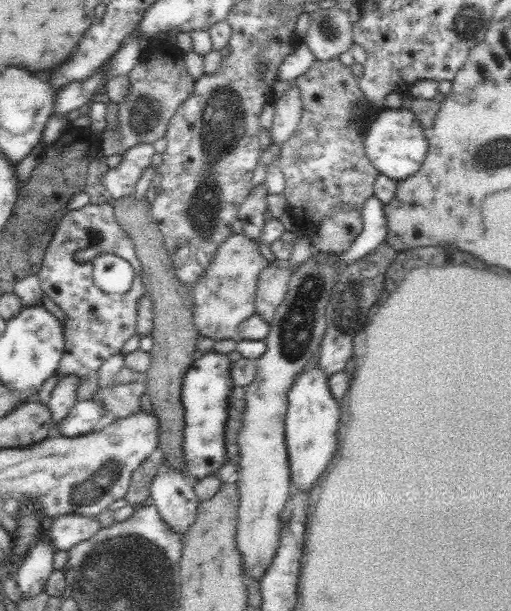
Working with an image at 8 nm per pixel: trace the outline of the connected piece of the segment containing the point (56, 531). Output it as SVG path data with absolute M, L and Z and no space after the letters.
M64 514L56 518L44 535L52 540L57 550L70 550L83 540L92 538L100 530L96 517L80 514Z

